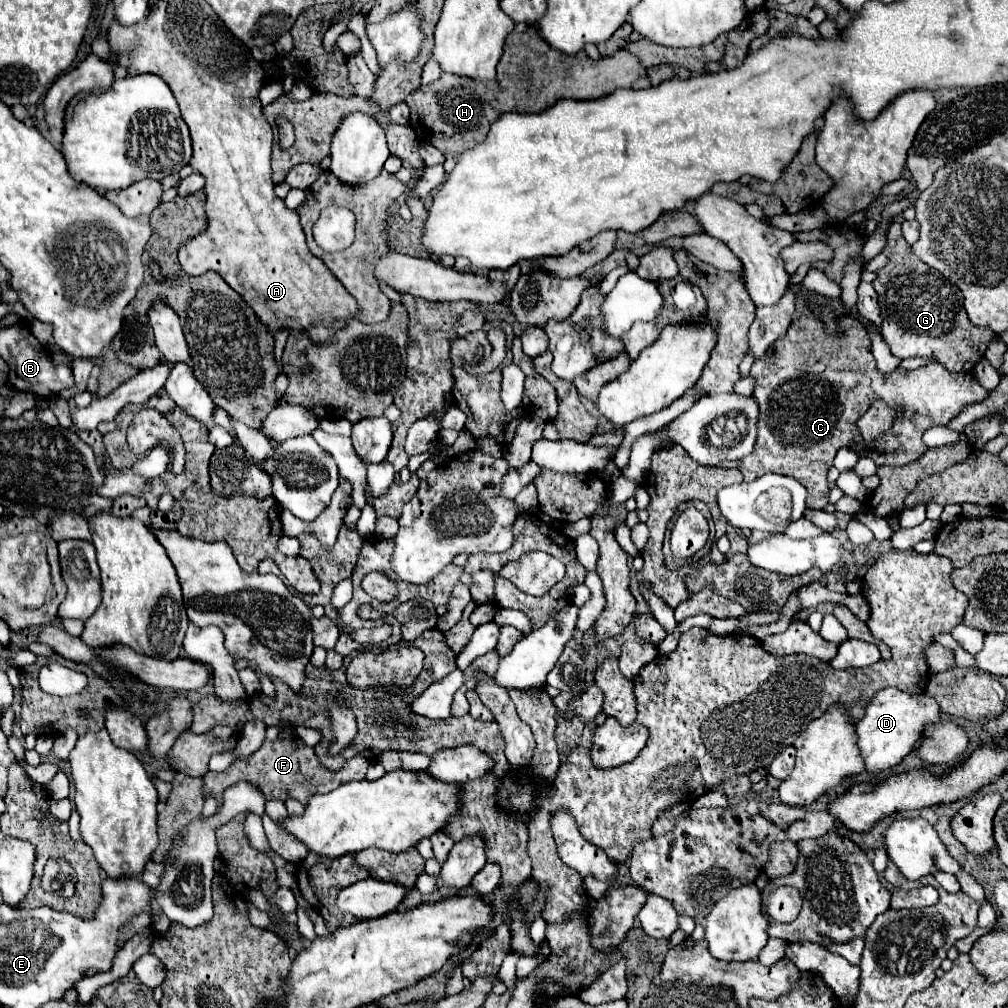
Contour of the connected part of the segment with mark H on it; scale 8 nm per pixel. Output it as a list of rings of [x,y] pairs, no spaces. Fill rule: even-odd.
[[[518,23],[506,37],[504,55],[498,63],[498,75],[492,81],[480,81],[442,73],[434,83],[422,85],[406,97],[410,107],[408,125],[420,143],[434,145],[444,155],[458,157],[466,149],[482,143],[490,123],[502,113],[540,113],[558,99],[598,99],[614,89],[628,89],[640,77],[640,61],[632,53],[618,51],[612,57],[592,61],[584,51],[566,55],[544,41],[534,25]]]

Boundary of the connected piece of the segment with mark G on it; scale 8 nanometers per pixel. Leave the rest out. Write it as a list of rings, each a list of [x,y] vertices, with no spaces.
[[[896,221],[890,223],[882,253],[888,257],[888,263],[876,271],[872,285],[878,293],[882,311],[880,333],[892,353],[900,359],[934,357],[954,373],[974,367],[976,361],[984,357],[988,343],[994,341],[996,335],[990,329],[980,329],[970,323],[962,305],[960,289],[912,253],[910,245],[902,237],[900,223]]]

